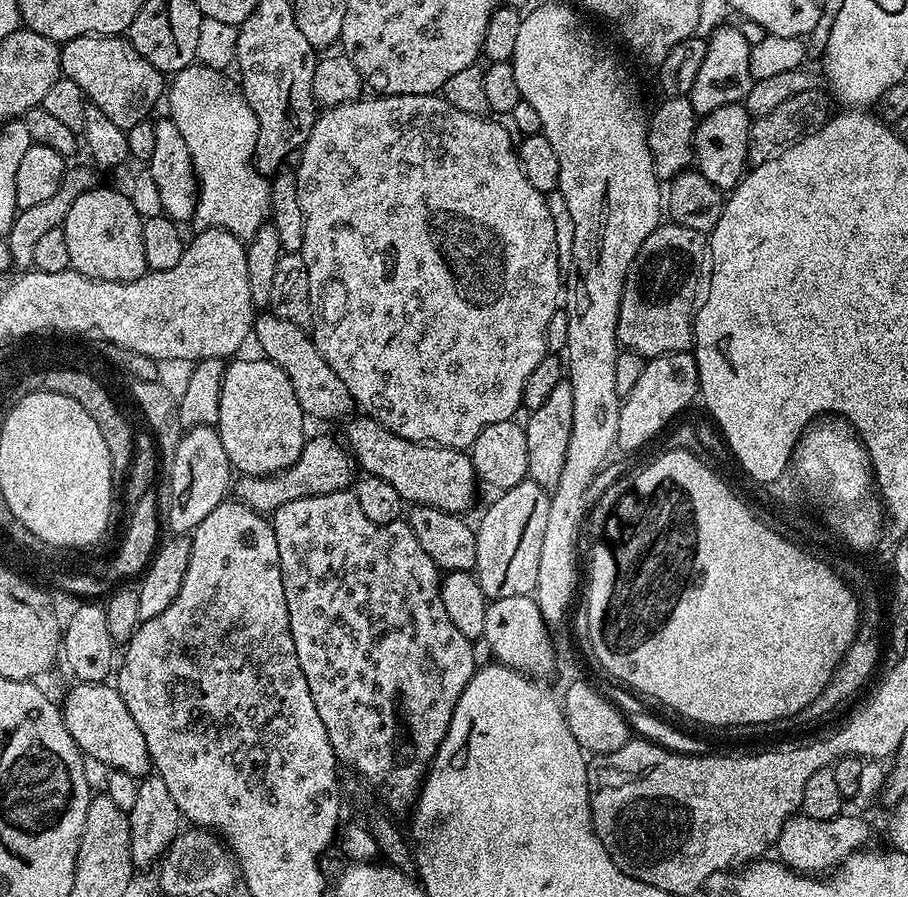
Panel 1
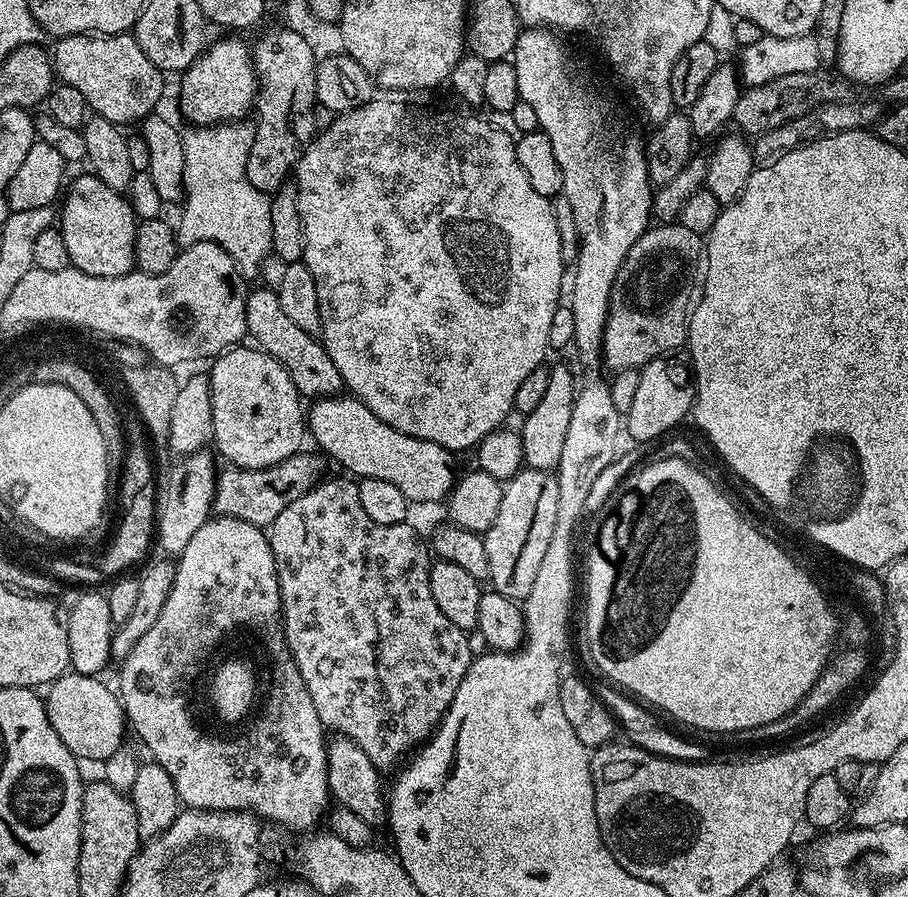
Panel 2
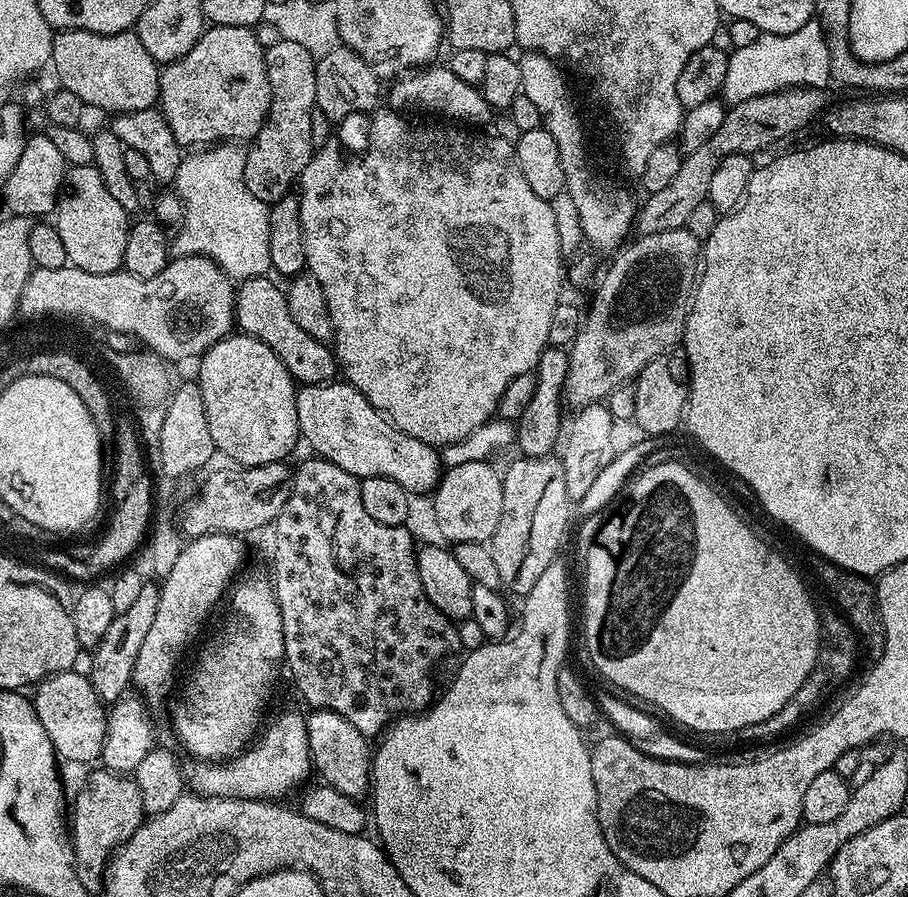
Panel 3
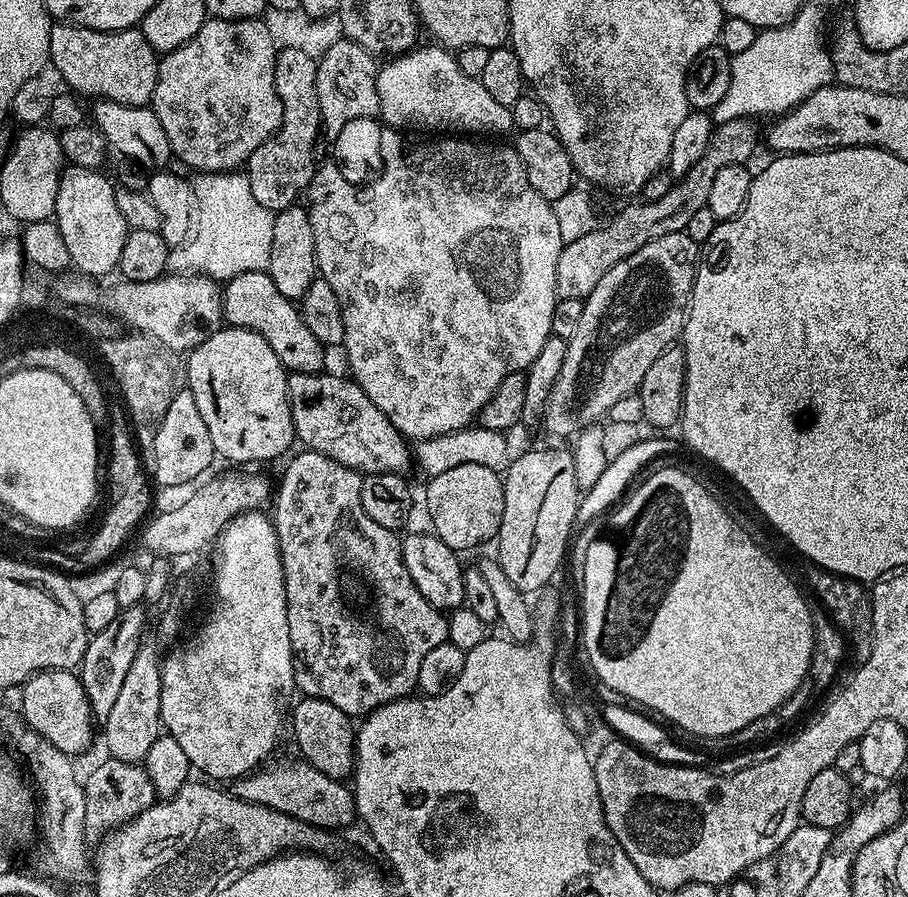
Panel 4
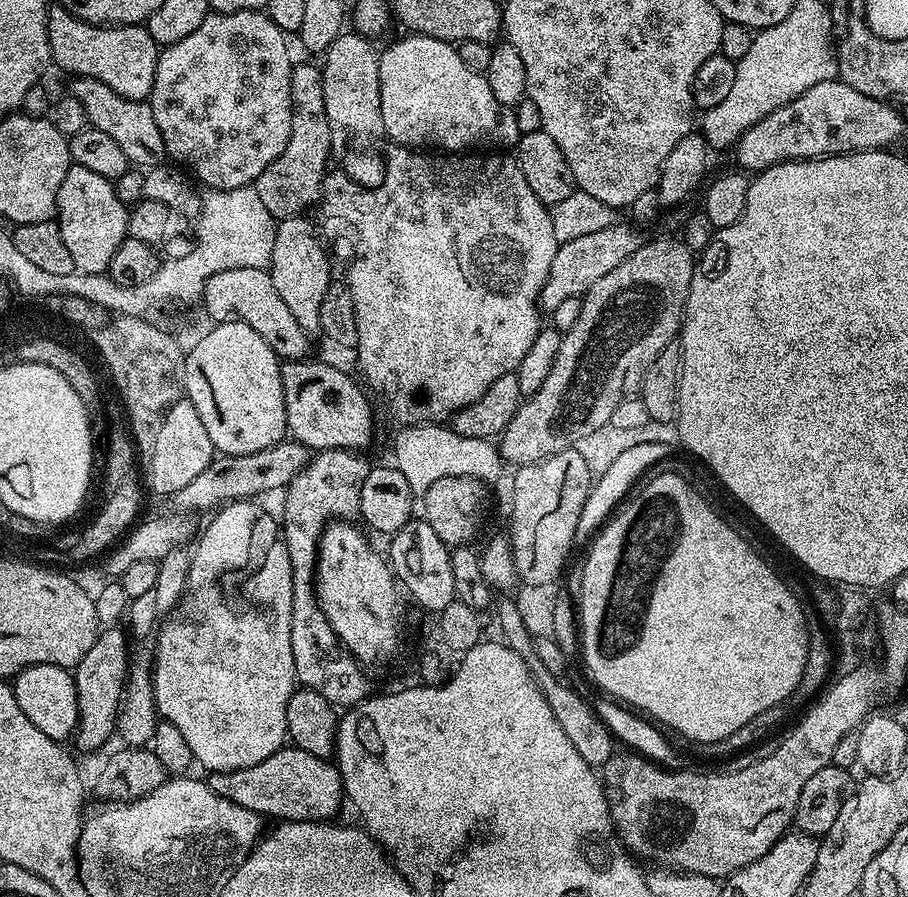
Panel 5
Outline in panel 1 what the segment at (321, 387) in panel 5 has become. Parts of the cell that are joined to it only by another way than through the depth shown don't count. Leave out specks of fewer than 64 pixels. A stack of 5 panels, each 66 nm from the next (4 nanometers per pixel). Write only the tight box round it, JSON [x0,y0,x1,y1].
[343,414,478,513]

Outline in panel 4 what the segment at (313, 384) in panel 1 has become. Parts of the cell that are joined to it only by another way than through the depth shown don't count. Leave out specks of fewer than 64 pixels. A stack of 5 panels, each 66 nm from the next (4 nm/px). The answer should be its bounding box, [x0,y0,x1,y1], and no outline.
[222,271,325,373]

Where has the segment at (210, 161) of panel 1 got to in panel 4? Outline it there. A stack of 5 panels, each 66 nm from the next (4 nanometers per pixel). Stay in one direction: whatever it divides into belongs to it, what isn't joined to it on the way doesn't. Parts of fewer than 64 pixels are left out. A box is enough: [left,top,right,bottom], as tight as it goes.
[168,170,274,282]

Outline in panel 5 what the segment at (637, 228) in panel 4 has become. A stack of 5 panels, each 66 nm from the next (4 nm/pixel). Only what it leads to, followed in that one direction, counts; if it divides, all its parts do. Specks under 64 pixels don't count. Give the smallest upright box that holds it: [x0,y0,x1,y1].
[538,222,646,314]

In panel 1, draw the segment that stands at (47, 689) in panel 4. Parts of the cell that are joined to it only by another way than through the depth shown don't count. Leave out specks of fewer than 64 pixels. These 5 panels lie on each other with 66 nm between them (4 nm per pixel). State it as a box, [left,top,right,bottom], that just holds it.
[62,683,153,778]

